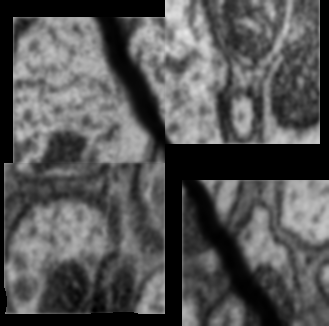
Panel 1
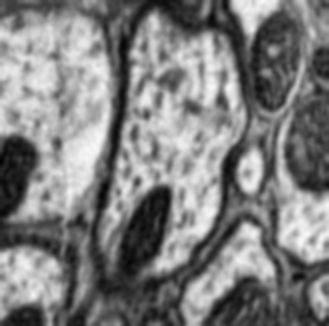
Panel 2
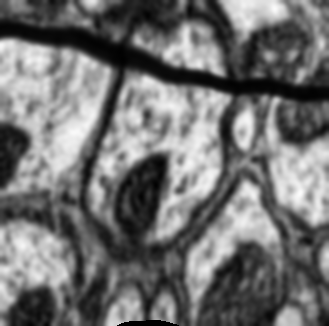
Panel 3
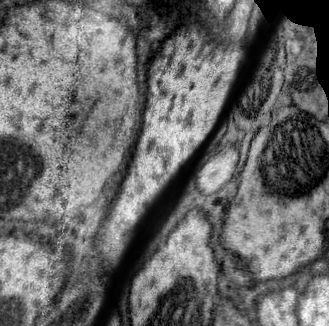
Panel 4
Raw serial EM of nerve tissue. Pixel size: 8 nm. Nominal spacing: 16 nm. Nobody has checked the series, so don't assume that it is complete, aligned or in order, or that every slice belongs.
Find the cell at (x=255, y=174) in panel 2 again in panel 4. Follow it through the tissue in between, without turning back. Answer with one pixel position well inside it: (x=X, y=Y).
(x=218, y=171)

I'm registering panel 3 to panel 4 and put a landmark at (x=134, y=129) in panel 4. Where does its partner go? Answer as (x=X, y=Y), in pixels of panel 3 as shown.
(x=115, y=74)

